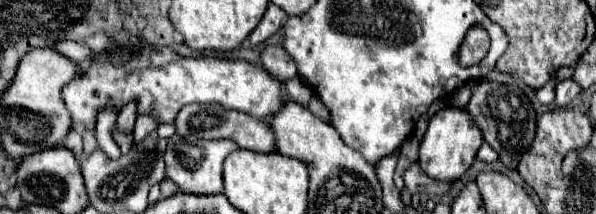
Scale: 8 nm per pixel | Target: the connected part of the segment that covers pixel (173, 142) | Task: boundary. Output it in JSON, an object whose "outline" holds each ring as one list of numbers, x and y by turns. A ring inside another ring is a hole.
{"outline":[[172,135,168,139,168,149,166,149,166,175,180,187,180,191,196,193,196,195,218,193,222,191,222,163,236,149,238,145,230,139,206,141,196,137]]}

